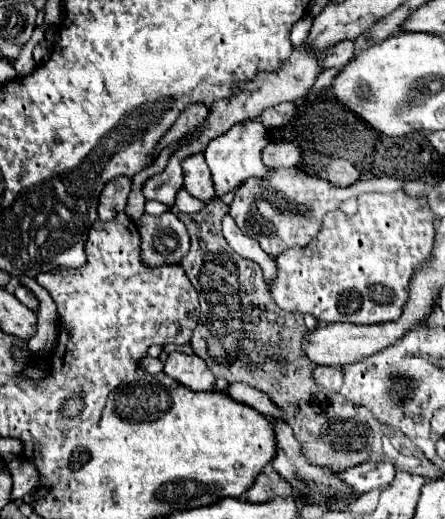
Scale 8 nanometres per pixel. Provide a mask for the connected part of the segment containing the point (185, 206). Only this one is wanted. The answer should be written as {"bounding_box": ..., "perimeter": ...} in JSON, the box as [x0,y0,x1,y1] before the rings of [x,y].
{"bounding_box":[175,188,205,214],"perimeter":[[[183,188],[183,190],[179,190],[179,194],[177,194],[175,208],[177,208],[177,212],[183,212],[183,214],[195,214],[195,212],[199,212],[201,208],[205,208],[205,202],[197,200],[197,198],[191,198],[191,196],[185,192],[185,188]]]}

